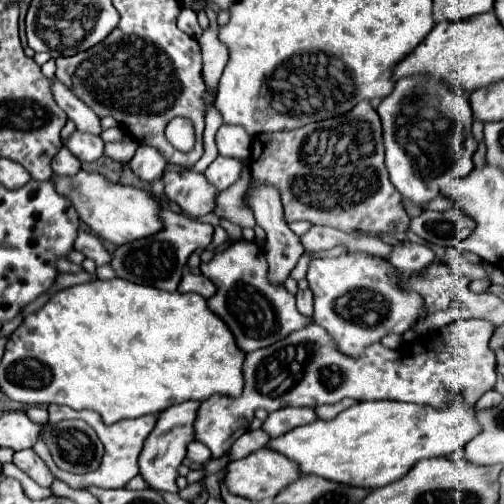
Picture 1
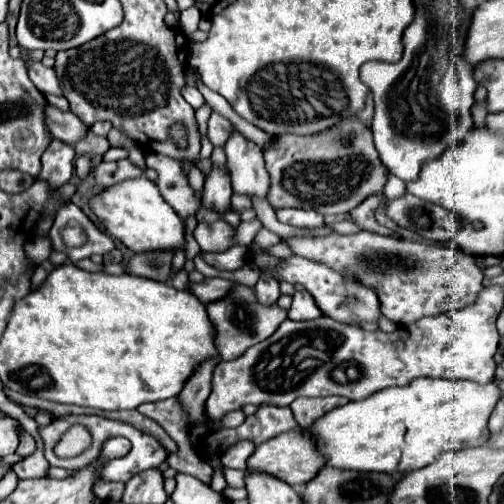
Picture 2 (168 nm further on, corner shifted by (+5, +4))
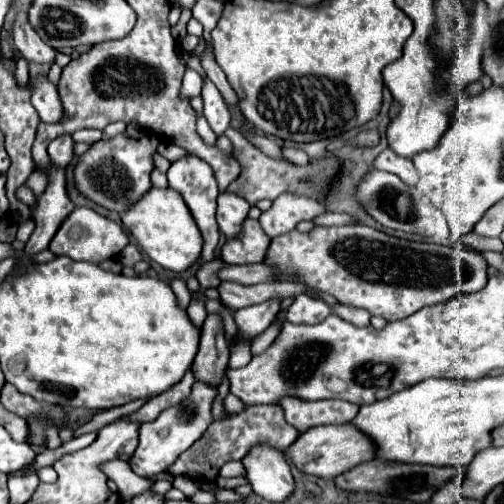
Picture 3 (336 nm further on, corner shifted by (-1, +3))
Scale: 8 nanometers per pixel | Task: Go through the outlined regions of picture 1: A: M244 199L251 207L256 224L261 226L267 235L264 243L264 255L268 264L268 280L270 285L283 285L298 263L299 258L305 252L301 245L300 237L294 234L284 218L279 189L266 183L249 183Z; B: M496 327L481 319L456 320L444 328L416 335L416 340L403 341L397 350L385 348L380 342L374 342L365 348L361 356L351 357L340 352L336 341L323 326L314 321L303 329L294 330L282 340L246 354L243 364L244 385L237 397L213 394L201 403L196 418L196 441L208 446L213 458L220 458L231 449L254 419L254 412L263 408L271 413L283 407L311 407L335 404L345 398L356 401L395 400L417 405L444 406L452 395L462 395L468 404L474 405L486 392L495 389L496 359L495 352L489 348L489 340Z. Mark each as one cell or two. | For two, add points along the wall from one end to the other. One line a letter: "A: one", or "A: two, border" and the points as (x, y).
A: one
B: one

